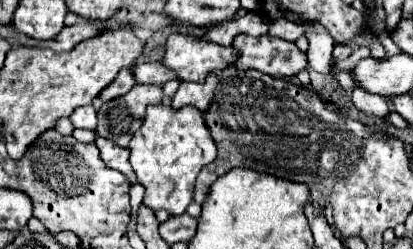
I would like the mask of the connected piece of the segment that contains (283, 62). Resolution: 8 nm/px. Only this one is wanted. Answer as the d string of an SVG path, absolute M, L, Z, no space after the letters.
M237 34L233 48L239 54L233 66L239 70L255 68L275 78L289 78L307 68L307 56L295 46L295 42L289 44L287 40L273 38L269 34L259 38Z

